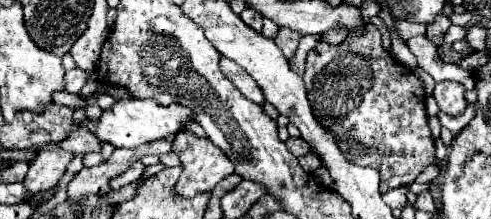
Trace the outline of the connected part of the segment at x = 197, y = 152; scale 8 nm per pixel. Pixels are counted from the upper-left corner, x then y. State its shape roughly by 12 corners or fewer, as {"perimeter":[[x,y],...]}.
{"perimeter":[[193,132],[171,148],[181,160],[175,192],[211,192],[233,172],[231,160]]}

